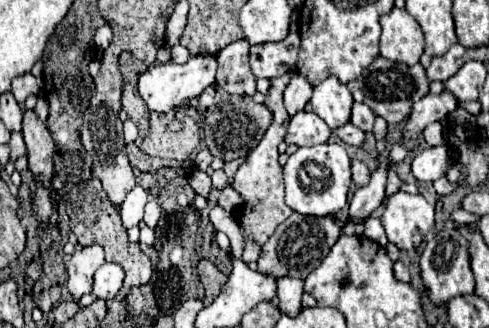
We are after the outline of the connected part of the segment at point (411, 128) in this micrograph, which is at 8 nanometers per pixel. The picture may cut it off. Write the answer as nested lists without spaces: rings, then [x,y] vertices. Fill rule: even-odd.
[[[447,90],[441,94],[427,94],[419,102],[413,104],[409,124],[405,124],[405,138],[415,138],[423,132],[423,128],[431,122],[443,120],[447,114],[451,114],[457,108],[455,96],[451,96]]]

